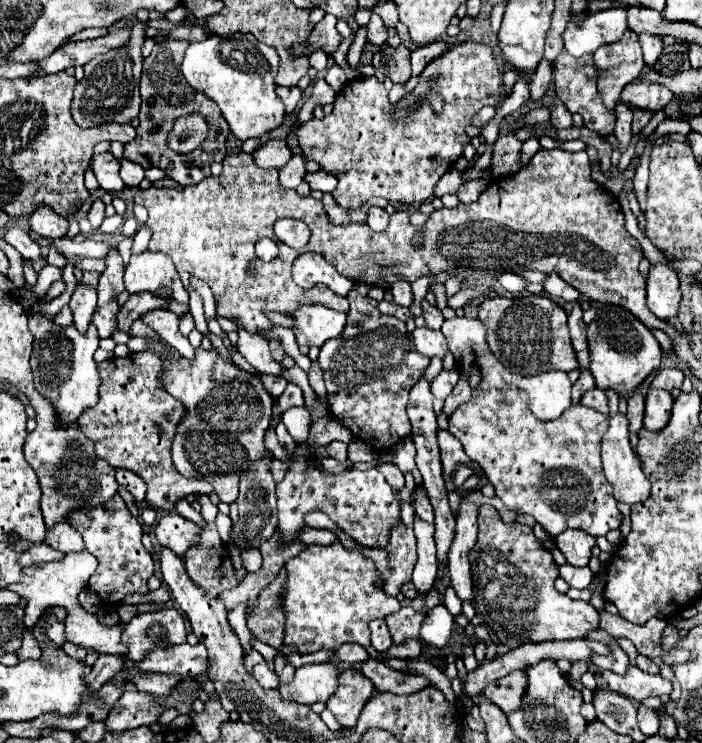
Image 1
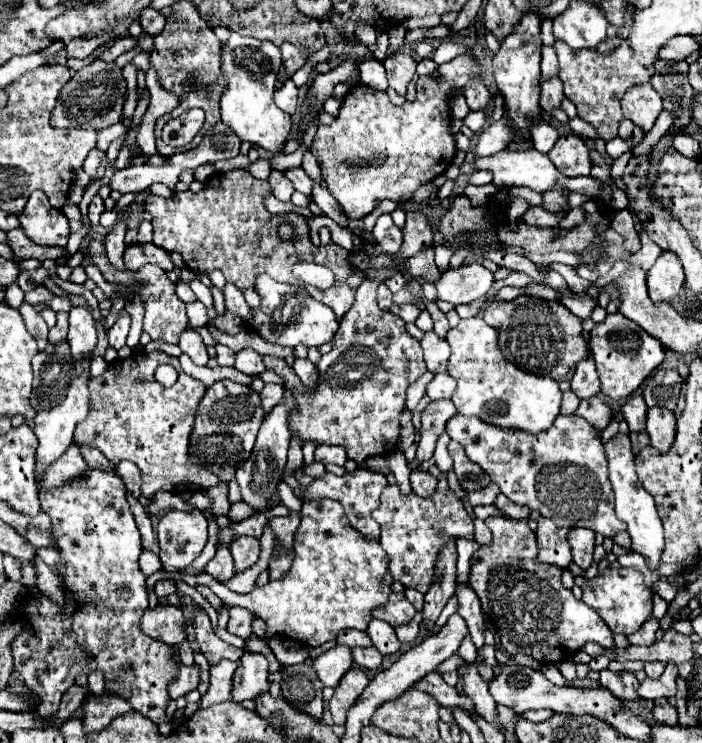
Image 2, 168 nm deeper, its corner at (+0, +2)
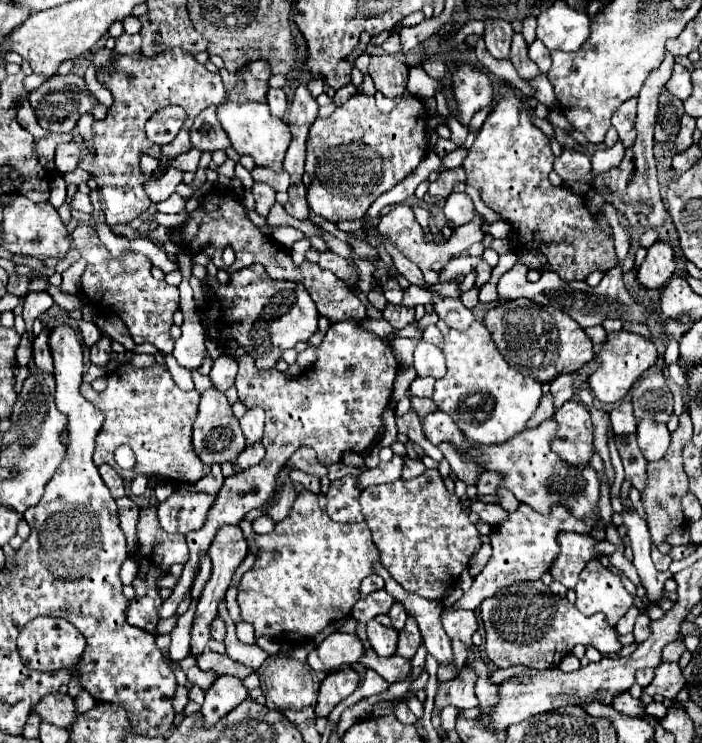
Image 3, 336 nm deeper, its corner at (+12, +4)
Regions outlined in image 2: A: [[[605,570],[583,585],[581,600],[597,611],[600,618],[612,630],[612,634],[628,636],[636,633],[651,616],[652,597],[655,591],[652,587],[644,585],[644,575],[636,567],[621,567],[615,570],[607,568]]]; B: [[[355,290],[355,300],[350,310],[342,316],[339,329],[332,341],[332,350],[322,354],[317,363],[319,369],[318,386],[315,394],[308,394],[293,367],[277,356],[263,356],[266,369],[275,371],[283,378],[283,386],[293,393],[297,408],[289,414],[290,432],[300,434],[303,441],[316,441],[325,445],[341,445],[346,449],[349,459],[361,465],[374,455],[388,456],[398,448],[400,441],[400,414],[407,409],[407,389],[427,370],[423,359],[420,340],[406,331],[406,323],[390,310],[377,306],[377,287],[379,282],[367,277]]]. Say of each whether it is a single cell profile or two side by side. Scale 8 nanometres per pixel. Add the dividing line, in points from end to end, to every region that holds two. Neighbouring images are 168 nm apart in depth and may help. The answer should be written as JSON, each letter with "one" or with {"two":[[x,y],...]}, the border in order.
{"A":"one","B":"one"}

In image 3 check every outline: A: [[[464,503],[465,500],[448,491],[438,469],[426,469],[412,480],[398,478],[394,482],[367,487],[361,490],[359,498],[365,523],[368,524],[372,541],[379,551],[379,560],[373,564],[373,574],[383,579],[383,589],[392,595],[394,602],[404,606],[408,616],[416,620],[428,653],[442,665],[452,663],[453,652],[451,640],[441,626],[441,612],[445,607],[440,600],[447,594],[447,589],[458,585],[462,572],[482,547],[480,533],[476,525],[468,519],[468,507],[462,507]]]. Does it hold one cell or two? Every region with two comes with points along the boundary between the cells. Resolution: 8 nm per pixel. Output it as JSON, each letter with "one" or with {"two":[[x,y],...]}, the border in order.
{"A":{"two":[[379,560],[389,574],[405,589],[430,600],[439,601]]}}

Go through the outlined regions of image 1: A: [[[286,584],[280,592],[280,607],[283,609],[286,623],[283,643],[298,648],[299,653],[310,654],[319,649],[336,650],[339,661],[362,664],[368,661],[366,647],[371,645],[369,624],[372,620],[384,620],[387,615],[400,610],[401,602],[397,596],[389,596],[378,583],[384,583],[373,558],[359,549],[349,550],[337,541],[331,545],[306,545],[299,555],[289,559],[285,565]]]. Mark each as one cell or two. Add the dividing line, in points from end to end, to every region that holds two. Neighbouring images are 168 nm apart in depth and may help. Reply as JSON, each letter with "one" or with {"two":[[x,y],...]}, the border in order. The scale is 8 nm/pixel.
{"A":{"two":[[337,648],[345,642],[357,642],[364,648]]}}

